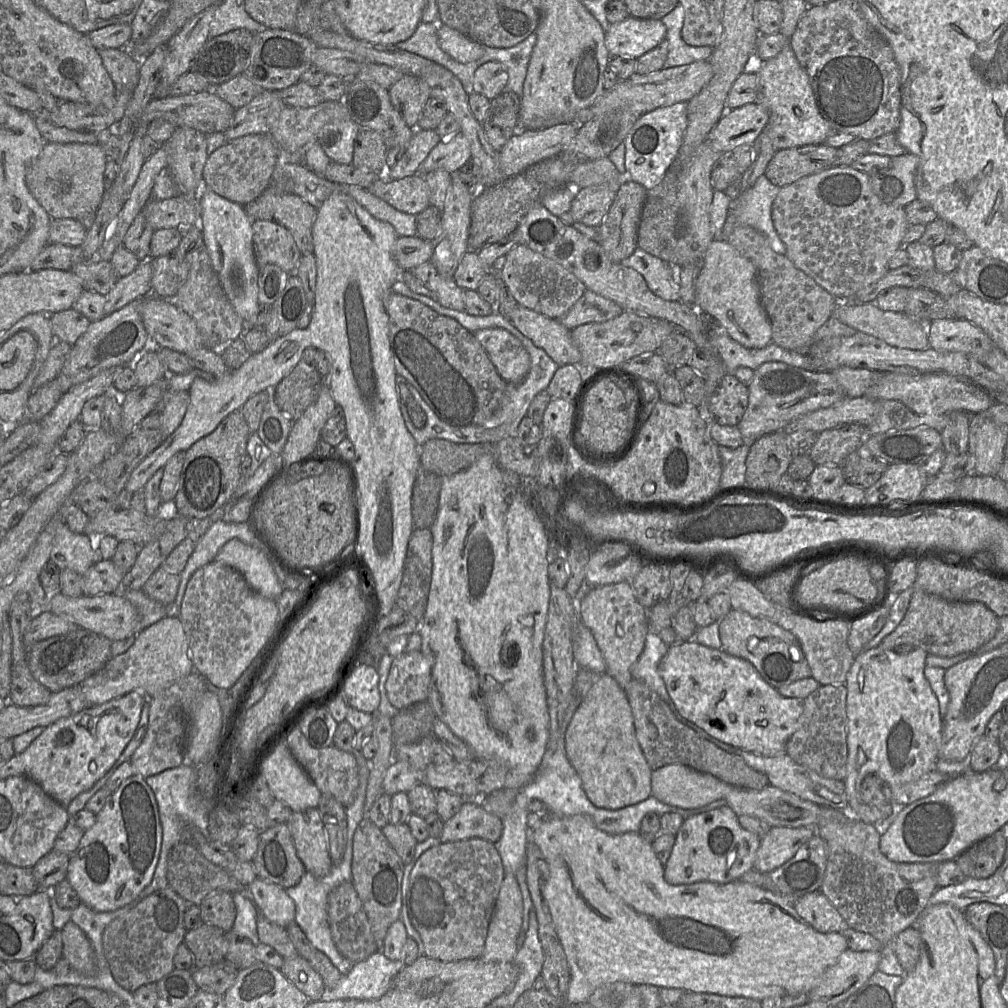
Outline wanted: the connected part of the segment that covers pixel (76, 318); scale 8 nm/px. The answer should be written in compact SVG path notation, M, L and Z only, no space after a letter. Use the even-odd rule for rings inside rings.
M72 307L50 315L54 340L73 345L87 330L91 321Z

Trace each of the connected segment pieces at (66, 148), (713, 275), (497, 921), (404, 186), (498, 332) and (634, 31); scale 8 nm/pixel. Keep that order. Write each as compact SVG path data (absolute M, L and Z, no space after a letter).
M46 143L26 170L26 185L52 220L95 215L105 193L103 176L107 156L98 144Z
M715 239L709 245L694 288L697 311L714 318L732 340L751 349L764 348L772 343L772 326L761 304L756 268L733 246L721 239Z
M504 874L480 958L486 962L514 962L522 922L523 900L519 885L515 876Z
M419 173L398 180L381 177L367 189L395 209L407 214L418 215L430 206L428 186Z
M485 328L474 333L498 374L506 383L519 383L530 368L530 357L520 340L502 328Z
M629 16L610 25L605 35L605 45L610 55L628 55L637 59L664 39L666 27L662 20Z

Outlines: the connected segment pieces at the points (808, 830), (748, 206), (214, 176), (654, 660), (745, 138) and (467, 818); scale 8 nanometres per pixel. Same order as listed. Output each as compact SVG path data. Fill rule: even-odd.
M770 827L760 838L752 870L768 873L778 868L816 834L817 828L814 827Z
M762 175L752 187L742 191L739 197L731 202L730 212L738 224L750 226L763 233L775 253L786 255L786 246L774 228L772 220L772 205L779 191L779 187Z
M269 135L241 136L226 142L208 155L203 169L203 187L244 206L258 198L272 185L272 173L279 159L279 149Z
M648 631L643 650L633 666L632 677L636 680L642 681L656 692L658 696L668 704L675 718L679 722L695 731L702 738L713 743L714 740L718 739L712 737L703 729L684 718L677 710L666 690L665 683L658 672L658 667L668 650L669 646L661 640L659 635Z
M754 102L725 111L718 121L708 142L721 154L731 154L741 145L753 145L768 123L768 112L759 103Z
M465 800L460 810L444 822L438 838L440 843L480 838L494 844L501 833L500 818L485 810L479 802Z

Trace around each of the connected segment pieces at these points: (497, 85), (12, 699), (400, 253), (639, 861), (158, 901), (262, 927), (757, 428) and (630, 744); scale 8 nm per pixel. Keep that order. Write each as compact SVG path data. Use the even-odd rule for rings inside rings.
M489 61L479 66L475 73L472 91L493 99L506 89L508 72L504 64Z
M28 663L12 666L9 703L18 707L35 707L46 704L52 693L32 675Z
M418 235L398 236L393 255L400 270L411 270L425 262L430 262L432 241L424 240Z
M545 814L541 824L530 831L529 840L538 847L542 856L537 860L537 867L542 875L541 894L551 914L556 934L569 965L570 984L567 992L567 1004L587 1003L596 988L614 982L625 982L637 986L650 984L659 989L679 988L685 992L746 997L760 1002L767 997L807 995L818 985L825 971L837 962L844 951L848 950L847 941L840 932L821 933L816 931L796 913L792 901L753 884L740 880L727 884L707 881L682 885L668 884L663 876L663 866L656 857L652 844L638 832L608 834L598 829L592 820L584 815L557 817Z
M169 886L152 893L130 912L113 920L105 928L102 937L104 955L113 978L122 988L133 993L143 985L157 983L175 969L173 959L187 932L184 926L186 908L187 902Z
M257 908L257 932L261 943L272 947L284 960L295 957L297 950L285 927L270 922Z
M782 362L763 363L754 371L748 390L748 406L736 426L748 443L763 435L781 431L802 415L830 407L846 397L831 372L808 371Z
M607 673L597 680L580 701L565 733L566 755L579 775L588 799L598 808L618 810L651 796L651 772L635 735L633 714L626 692Z

